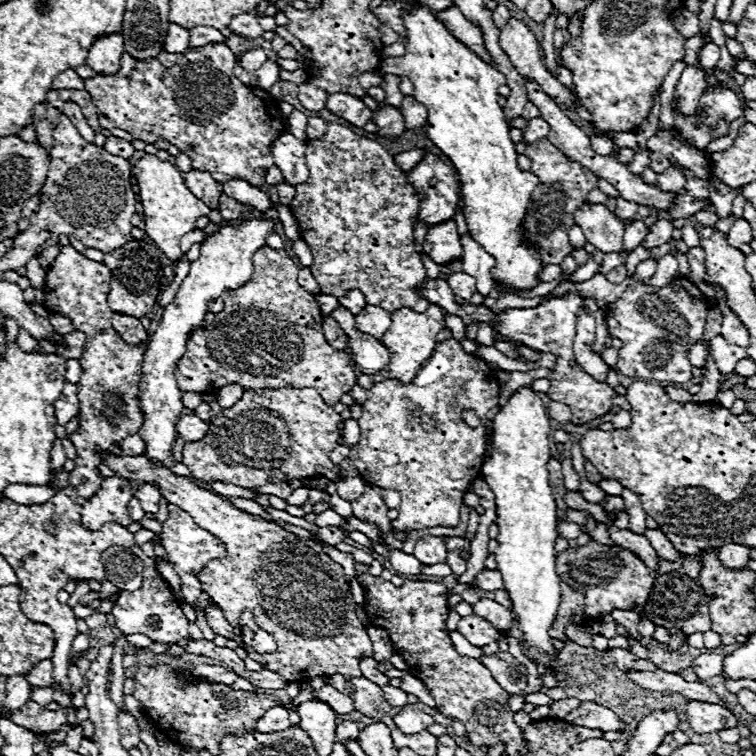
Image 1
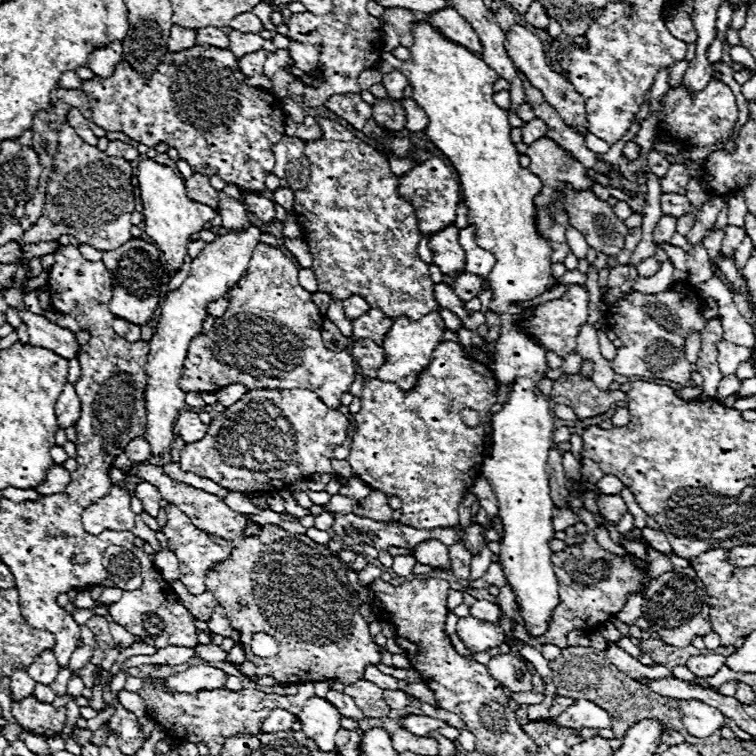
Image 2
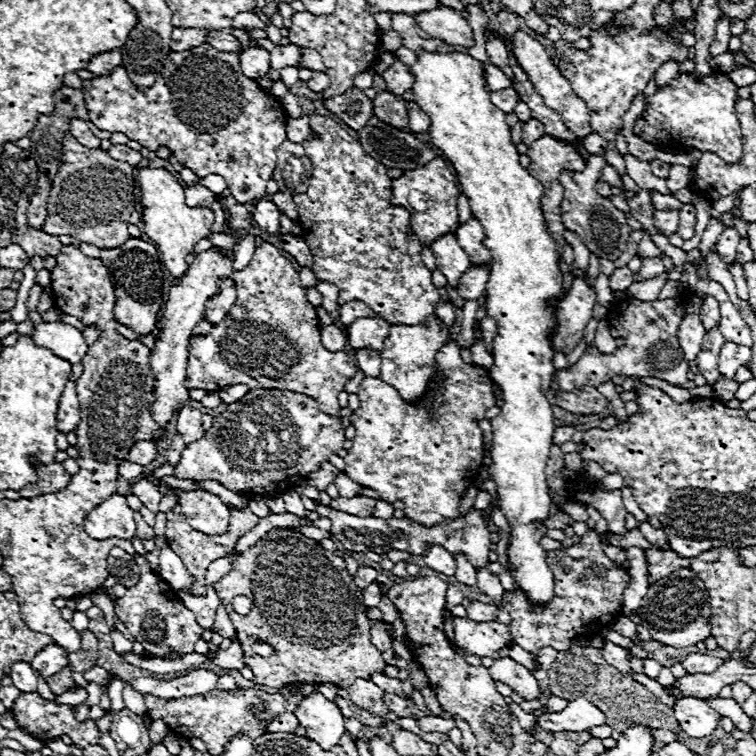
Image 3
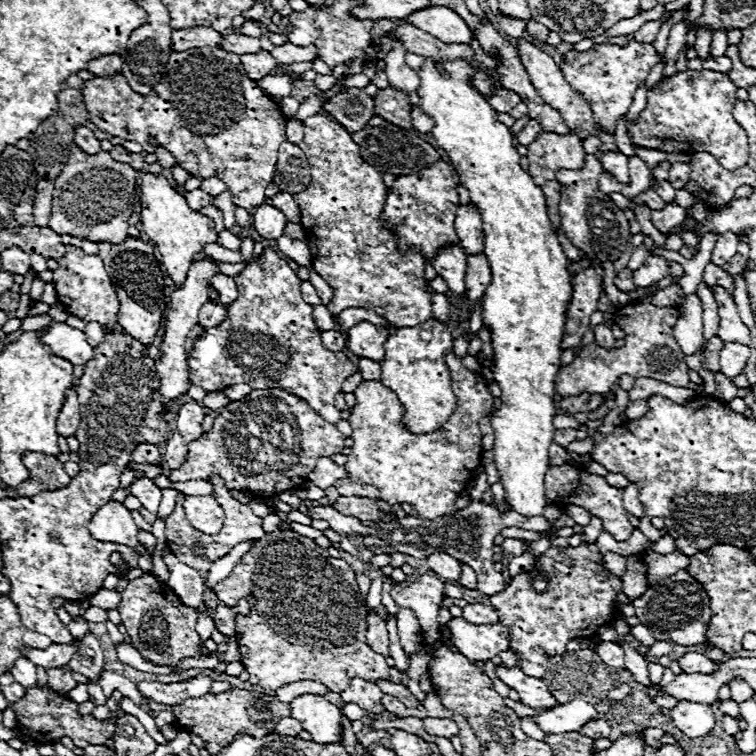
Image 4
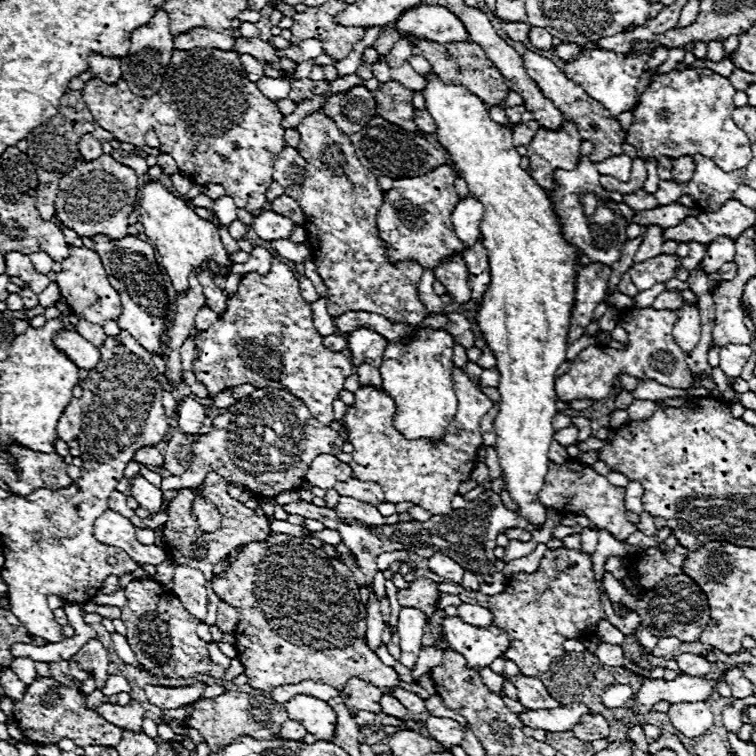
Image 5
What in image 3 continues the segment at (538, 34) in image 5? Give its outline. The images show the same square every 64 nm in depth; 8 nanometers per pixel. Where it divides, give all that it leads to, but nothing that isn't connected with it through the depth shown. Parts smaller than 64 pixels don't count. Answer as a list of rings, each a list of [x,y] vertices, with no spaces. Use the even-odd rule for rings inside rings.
[[[534,8],[528,12],[528,16],[526,16],[524,20],[526,20],[526,24],[528,24],[534,32],[538,32],[538,34],[546,34],[546,32],[548,32],[548,24],[542,20],[542,16],[538,16],[538,12],[536,12]]]

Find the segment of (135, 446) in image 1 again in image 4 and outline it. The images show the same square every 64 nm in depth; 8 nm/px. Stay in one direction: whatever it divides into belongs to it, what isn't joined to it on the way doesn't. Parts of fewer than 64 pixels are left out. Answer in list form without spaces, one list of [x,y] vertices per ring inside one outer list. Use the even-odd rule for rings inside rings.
[[[138,444],[132,452],[132,462],[136,464],[160,464],[162,454],[156,444]]]

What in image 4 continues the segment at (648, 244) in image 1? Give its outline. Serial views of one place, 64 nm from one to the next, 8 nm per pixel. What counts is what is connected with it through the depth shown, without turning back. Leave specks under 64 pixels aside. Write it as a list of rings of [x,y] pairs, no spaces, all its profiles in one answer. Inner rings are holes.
[[[668,204],[664,210],[654,210],[652,212],[652,224],[662,234],[670,234],[674,228],[678,228],[682,224],[684,218],[686,218],[686,210],[678,204]]]

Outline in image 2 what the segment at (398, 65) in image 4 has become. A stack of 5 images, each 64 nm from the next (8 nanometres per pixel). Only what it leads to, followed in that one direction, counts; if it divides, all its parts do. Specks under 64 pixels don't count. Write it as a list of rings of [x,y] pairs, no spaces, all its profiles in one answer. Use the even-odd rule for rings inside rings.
[[[394,70],[390,74],[384,74],[384,78],[382,78],[382,86],[388,90],[388,98],[398,100],[398,102],[404,98],[402,90],[404,90],[406,84],[408,84],[408,78],[404,74],[400,74],[398,70]]]

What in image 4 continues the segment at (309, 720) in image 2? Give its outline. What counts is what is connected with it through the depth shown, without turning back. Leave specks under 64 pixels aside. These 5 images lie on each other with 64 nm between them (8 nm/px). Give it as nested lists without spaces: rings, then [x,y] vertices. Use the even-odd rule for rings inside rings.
[[[302,694],[290,702],[292,706],[292,718],[300,720],[302,728],[312,736],[314,742],[318,744],[338,744],[342,738],[342,712],[334,704],[330,704],[324,696],[320,694]]]

